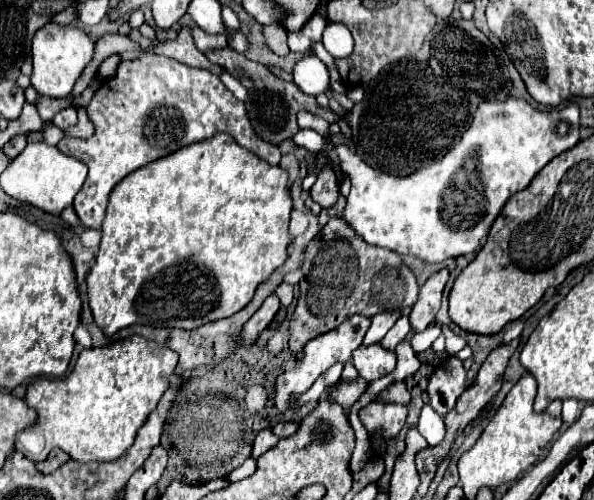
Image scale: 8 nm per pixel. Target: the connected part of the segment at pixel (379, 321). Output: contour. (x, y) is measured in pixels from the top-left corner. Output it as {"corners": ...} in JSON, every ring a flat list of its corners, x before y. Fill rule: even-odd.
{"corners":[[402,308,398,312,380,312,378,316,372,318,372,326,370,330,366,332,364,336,364,342,362,344,374,344,374,342,380,342,384,338,384,334,394,326,394,322,400,318,400,316,408,316,410,308]]}

